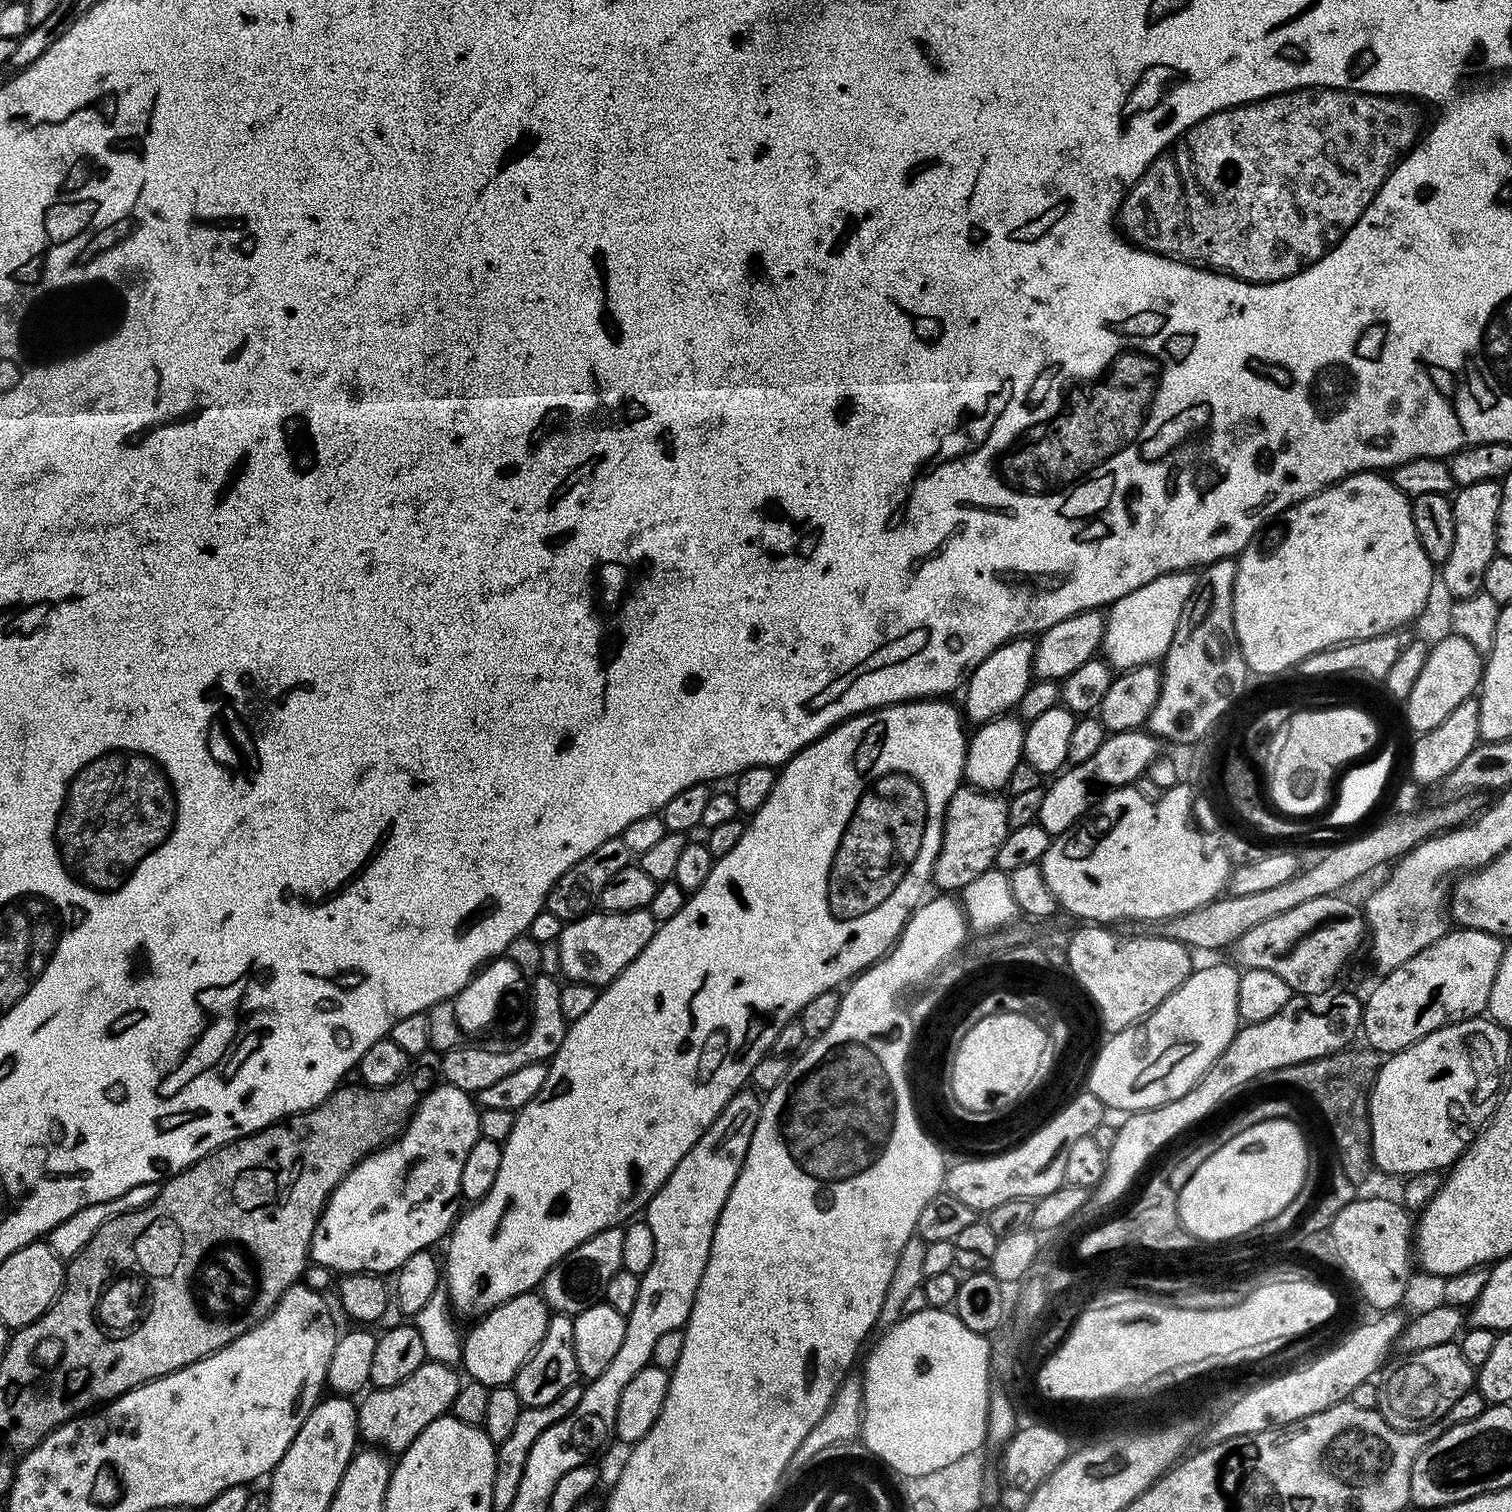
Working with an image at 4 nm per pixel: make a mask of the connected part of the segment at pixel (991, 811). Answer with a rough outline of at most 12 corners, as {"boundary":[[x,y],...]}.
{"boundary":[[958,786],[942,818],[933,885],[959,893],[989,871],[1008,800]]}

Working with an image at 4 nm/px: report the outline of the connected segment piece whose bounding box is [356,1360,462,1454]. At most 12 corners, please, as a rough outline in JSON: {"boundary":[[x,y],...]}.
{"boundary":[[428,1360],[398,1386],[369,1391],[359,1439],[403,1453],[451,1409],[462,1385]]}

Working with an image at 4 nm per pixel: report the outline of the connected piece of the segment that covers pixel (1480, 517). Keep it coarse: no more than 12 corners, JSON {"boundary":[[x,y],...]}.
{"boundary":[[1498,480],[1451,497],[1454,547],[1438,568],[1450,597],[1482,589],[1496,551]]}

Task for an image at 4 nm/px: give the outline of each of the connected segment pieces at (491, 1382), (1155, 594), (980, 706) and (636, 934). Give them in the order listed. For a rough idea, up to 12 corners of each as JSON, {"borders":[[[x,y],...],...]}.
{"borders":[[[532,1290],[483,1313],[463,1337],[463,1371],[511,1385],[550,1309]],[[1197,573],[1118,598],[1104,622],[1116,670],[1163,661]],[[1032,638],[971,669],[962,712],[979,726],[1011,713],[1034,680]],[[646,908],[569,920],[560,972],[607,986],[657,930]]]}

